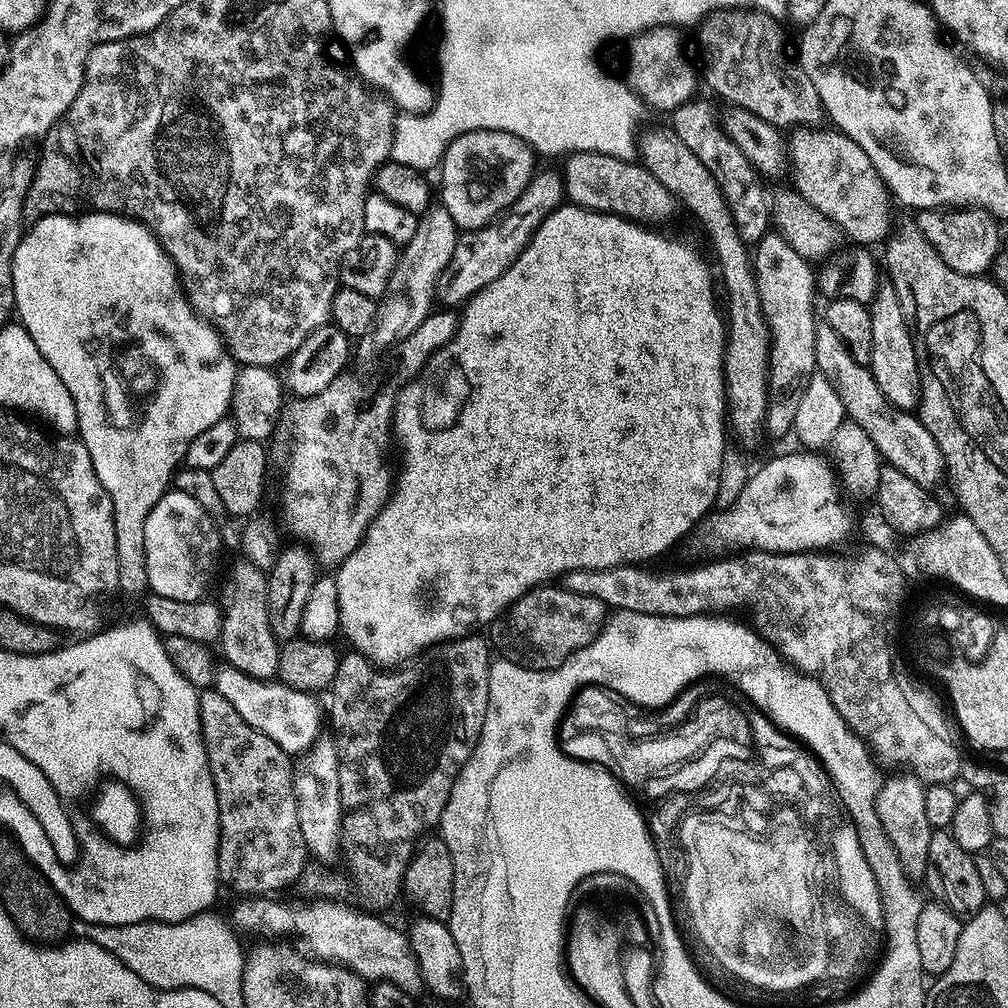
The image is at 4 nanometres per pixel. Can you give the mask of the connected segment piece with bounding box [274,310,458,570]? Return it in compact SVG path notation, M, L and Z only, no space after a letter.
M439 310L429 312L428 317L426 317L410 335L406 338L402 338L402 342L398 342L384 353L382 359L379 361L379 364L381 363L380 373L352 372L353 370L342 371L330 382L330 386L326 386L326 390L322 390L313 396L301 396L293 399L291 402L285 403L284 407L280 409L280 419L274 431L274 440L277 440L276 448L278 451L288 452L288 457L284 460L284 485L280 488L280 512L284 515L284 524L288 527L289 534L297 536L297 538L300 539L297 541L310 549L316 564L319 565L321 569L339 569L344 560L350 558L350 554L354 554L354 550L363 542L364 535L368 532L368 525L371 524L372 519L376 517L377 513L384 507L385 501L388 500L390 491L394 486L394 476L391 471L388 473L388 468L384 465L384 439L386 439L387 436L389 439L390 436L392 409L396 407L397 391L401 386L415 380L433 354L442 346L446 346L446 342L452 340L452 337L456 333L456 325L458 323L457 313L452 310L440 311L444 312L439 312Z

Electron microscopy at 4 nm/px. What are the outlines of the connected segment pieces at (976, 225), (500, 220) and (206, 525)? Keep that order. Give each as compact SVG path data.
M926 208L915 213L914 219L918 230L922 230L922 238L938 250L938 258L950 266L950 270L958 270L958 274L967 276L985 275L995 265L996 255L1002 251L1000 244L1000 228L997 217L985 208L958 208L941 210Z
M537 171L507 212L497 216L491 224L469 228L457 235L454 254L450 254L450 262L446 262L446 270L442 270L436 283L436 300L444 306L460 306L471 300L473 294L494 282L494 278L501 276L520 257L541 222L561 207L565 200L561 173Z
M175 490L164 493L164 497L157 502L154 510L150 510L150 514L146 518L146 574L148 575L148 588L155 595L162 598L175 598L177 602L194 602L205 599L204 591L208 588L208 579L211 578L212 571L216 568L216 555L220 552L220 532L216 529L216 523L217 521L209 516L206 510L202 510L202 506L198 506L198 502L194 502L194 498L190 498L190 494L182 494Z

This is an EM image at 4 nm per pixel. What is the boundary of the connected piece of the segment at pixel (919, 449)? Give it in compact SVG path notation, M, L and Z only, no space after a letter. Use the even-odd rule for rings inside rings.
M825 322L816 327L815 362L817 369L837 391L845 415L855 424L862 426L866 434L870 434L870 440L874 442L875 448L880 451L881 459L889 467L902 470L907 477L918 482L920 488L931 489L939 479L943 479L946 469L942 452L934 436L926 430L925 424L915 413L895 409L889 404L878 388L871 369L857 362L840 336Z

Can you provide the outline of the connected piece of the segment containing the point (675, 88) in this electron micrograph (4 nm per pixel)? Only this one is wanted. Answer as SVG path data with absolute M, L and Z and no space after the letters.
M672 26L649 28L647 32L638 32L627 41L628 76L625 77L625 84L643 105L649 105L664 114L670 114L678 106L693 99L697 93L697 69L695 72L691 62L684 57L684 48L676 32L679 31Z

